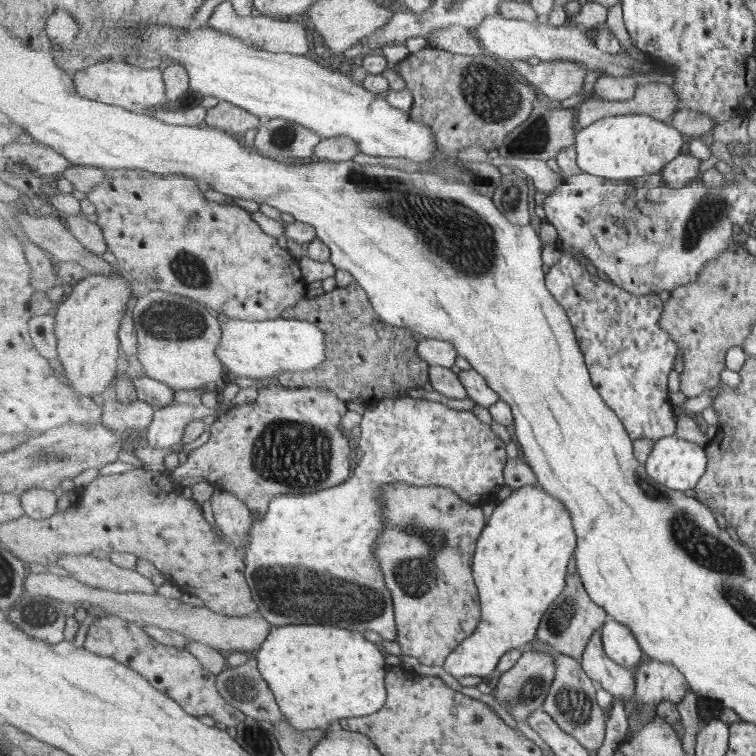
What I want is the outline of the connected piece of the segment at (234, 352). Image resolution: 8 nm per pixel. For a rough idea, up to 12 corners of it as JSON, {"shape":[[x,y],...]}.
{"shape":[[228,318],[217,347],[228,377],[269,380],[324,364],[316,323]]}

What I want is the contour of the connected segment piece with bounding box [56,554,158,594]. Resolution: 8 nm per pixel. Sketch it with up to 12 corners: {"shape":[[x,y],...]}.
{"shape":[[62,554],[56,565],[91,587],[157,593],[137,570],[108,558]]}

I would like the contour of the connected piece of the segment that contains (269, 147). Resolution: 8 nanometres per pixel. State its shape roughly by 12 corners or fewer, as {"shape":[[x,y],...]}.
{"shape":[[285,119],[263,121],[254,146],[279,161],[315,155],[322,138]]}

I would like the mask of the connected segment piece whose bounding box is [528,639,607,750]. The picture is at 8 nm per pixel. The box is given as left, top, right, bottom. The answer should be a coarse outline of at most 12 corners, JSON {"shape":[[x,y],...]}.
{"shape":[[535,639],[556,658],[543,708],[585,748],[605,742],[597,683],[574,658]]}

